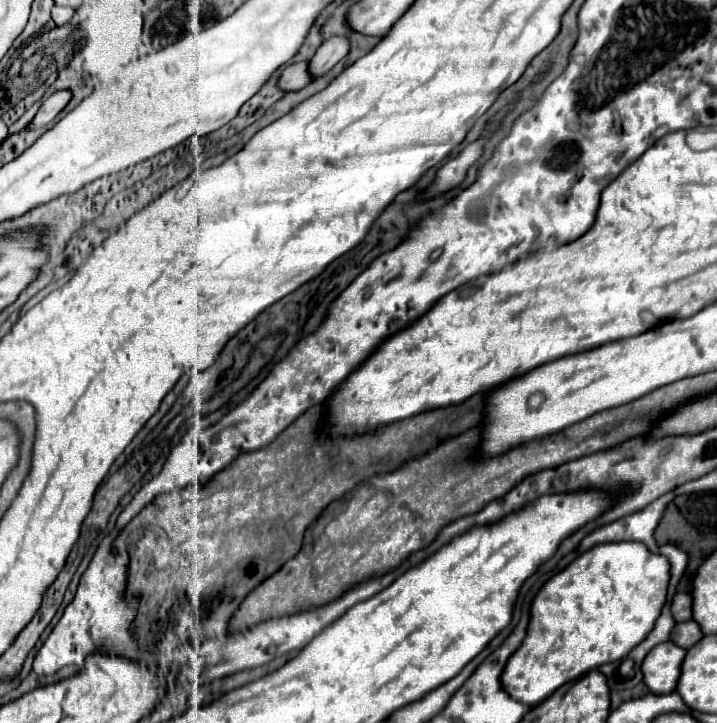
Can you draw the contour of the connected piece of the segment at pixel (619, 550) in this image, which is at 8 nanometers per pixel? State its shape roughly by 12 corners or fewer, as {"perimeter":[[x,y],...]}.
{"perimeter":[[601,543],[531,601],[501,673],[529,707],[637,647],[669,561]]}

